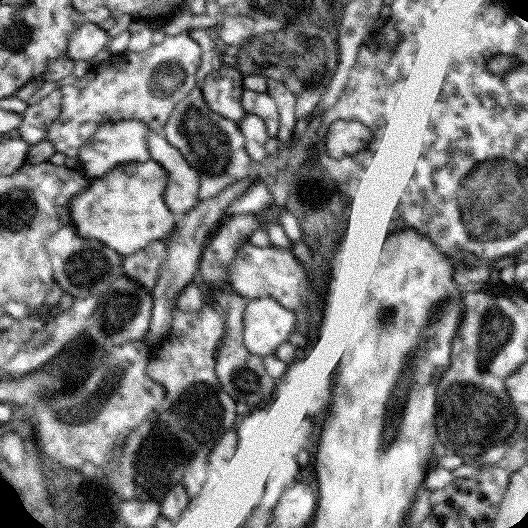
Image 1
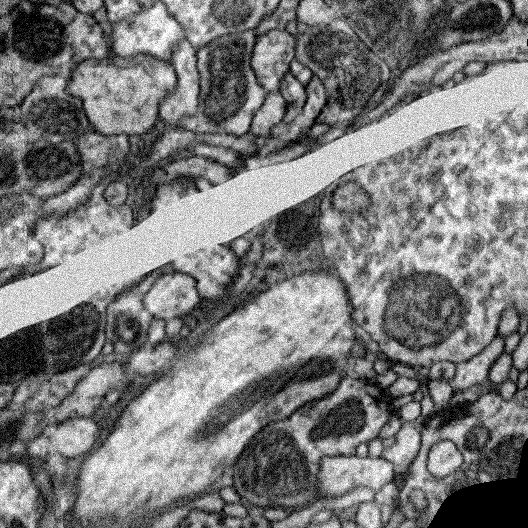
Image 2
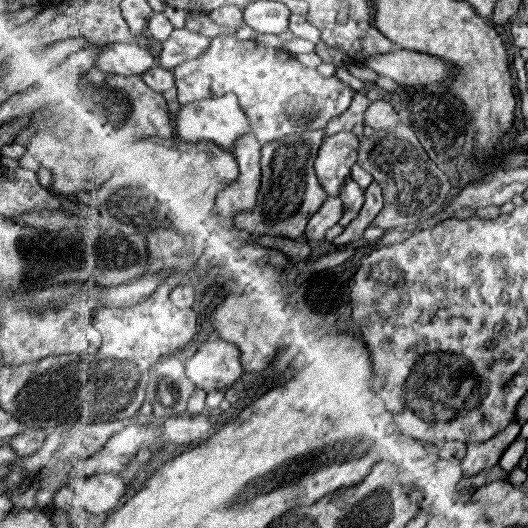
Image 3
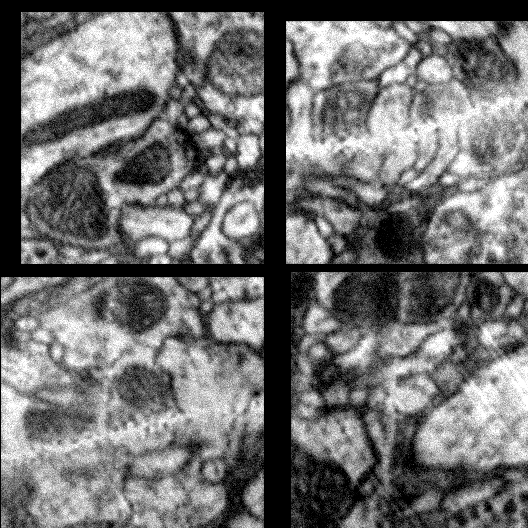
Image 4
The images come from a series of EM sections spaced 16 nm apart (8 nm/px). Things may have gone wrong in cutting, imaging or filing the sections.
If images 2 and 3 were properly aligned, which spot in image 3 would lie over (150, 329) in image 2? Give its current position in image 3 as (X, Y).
(190, 398)

